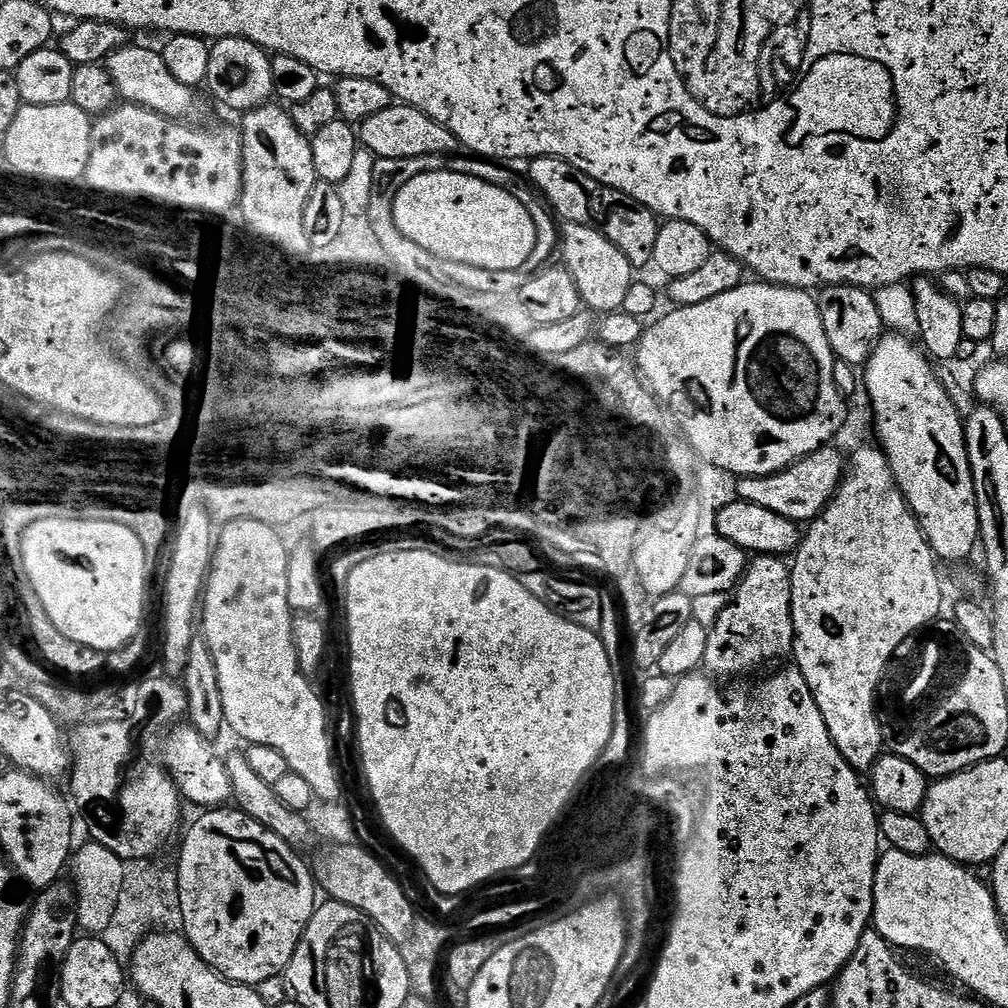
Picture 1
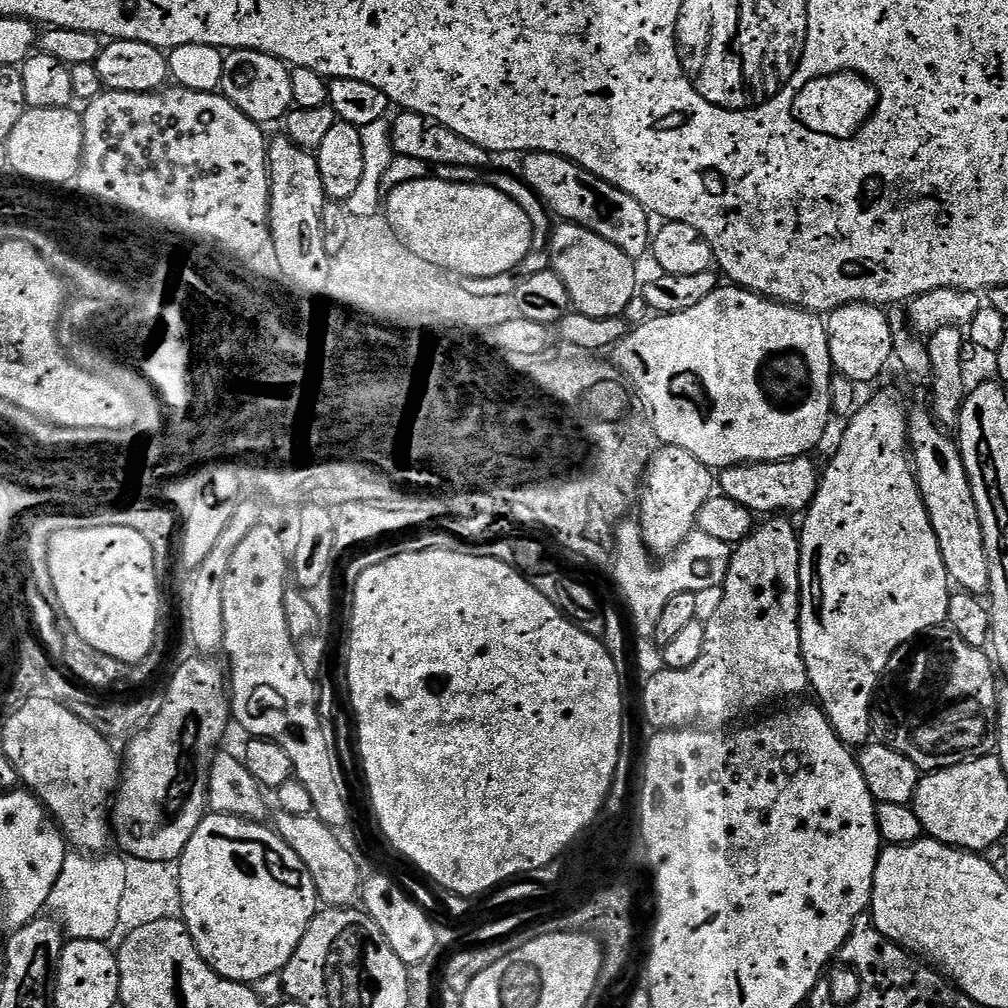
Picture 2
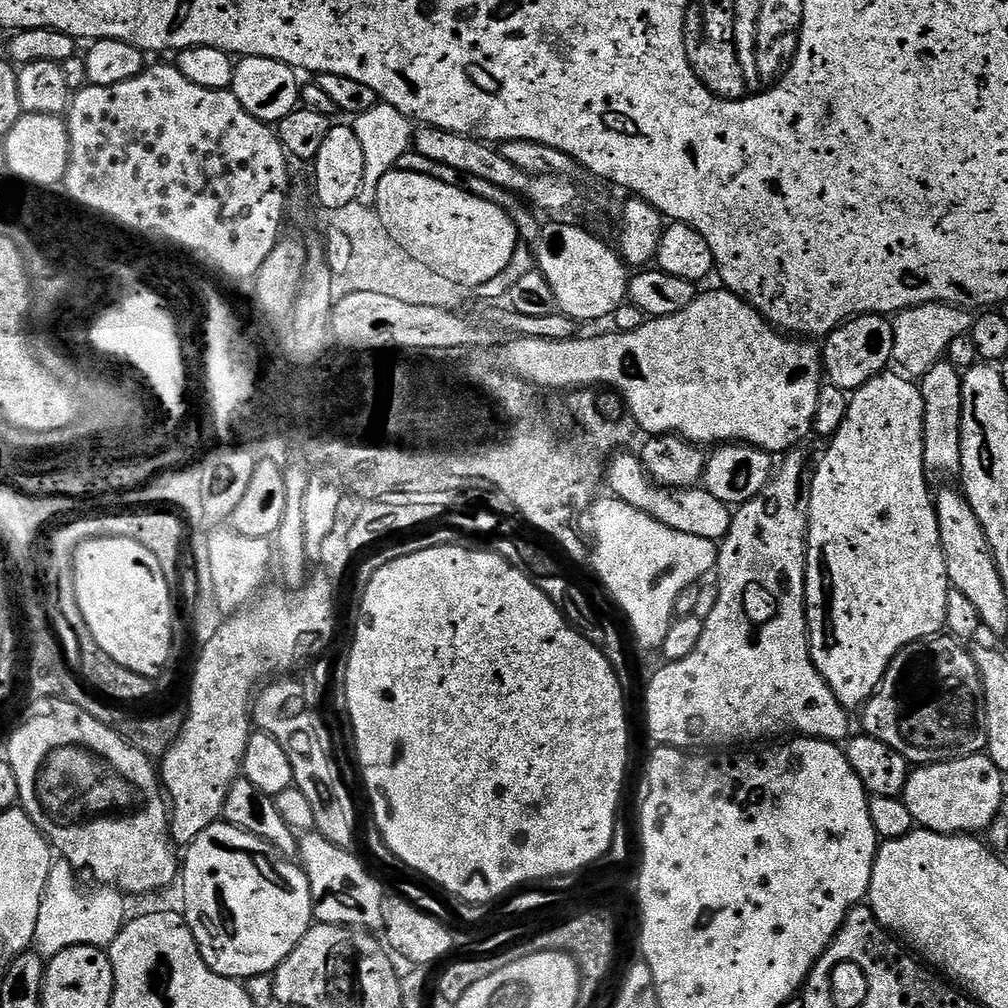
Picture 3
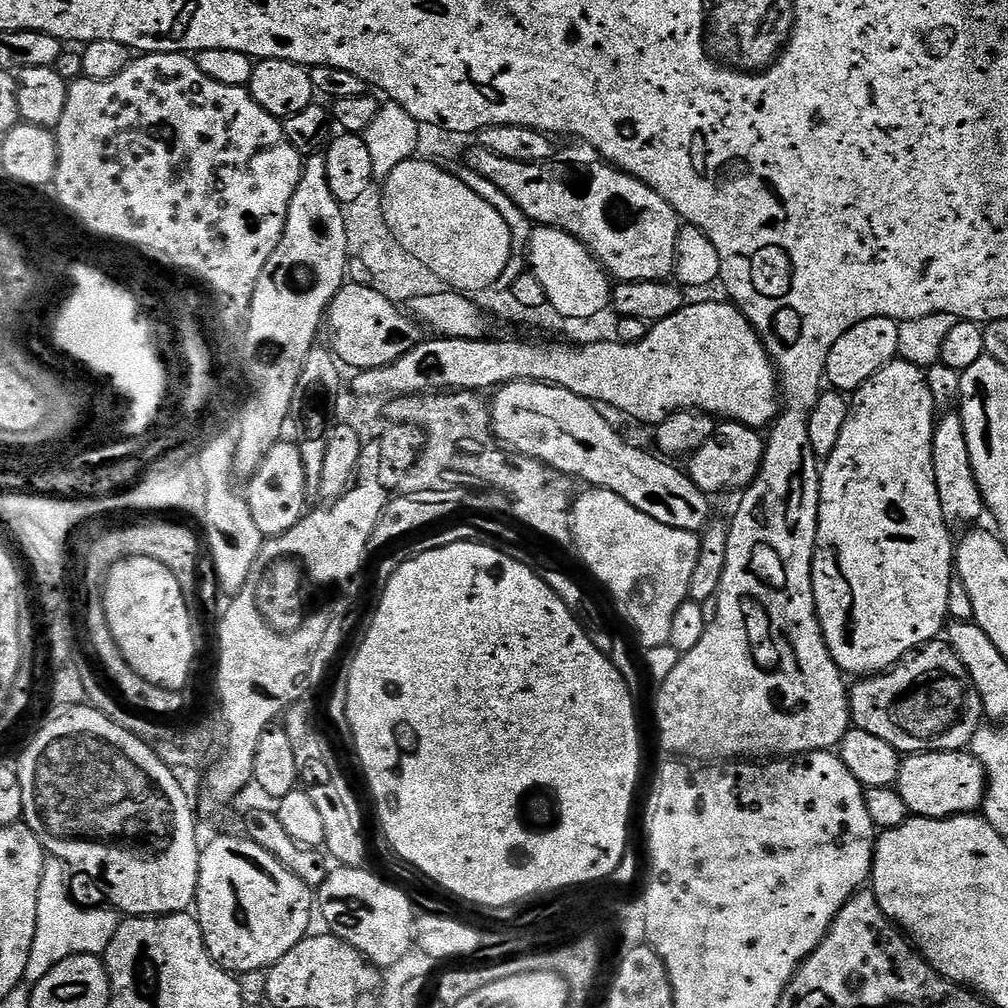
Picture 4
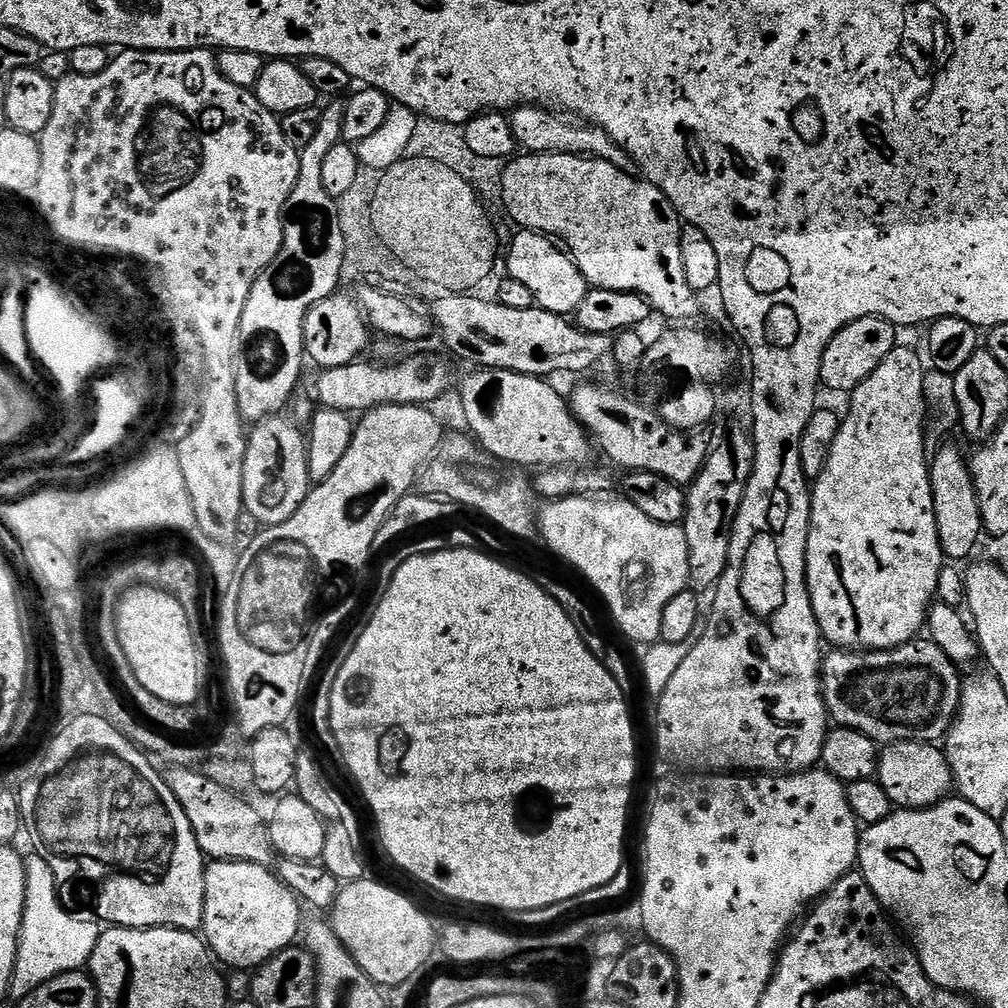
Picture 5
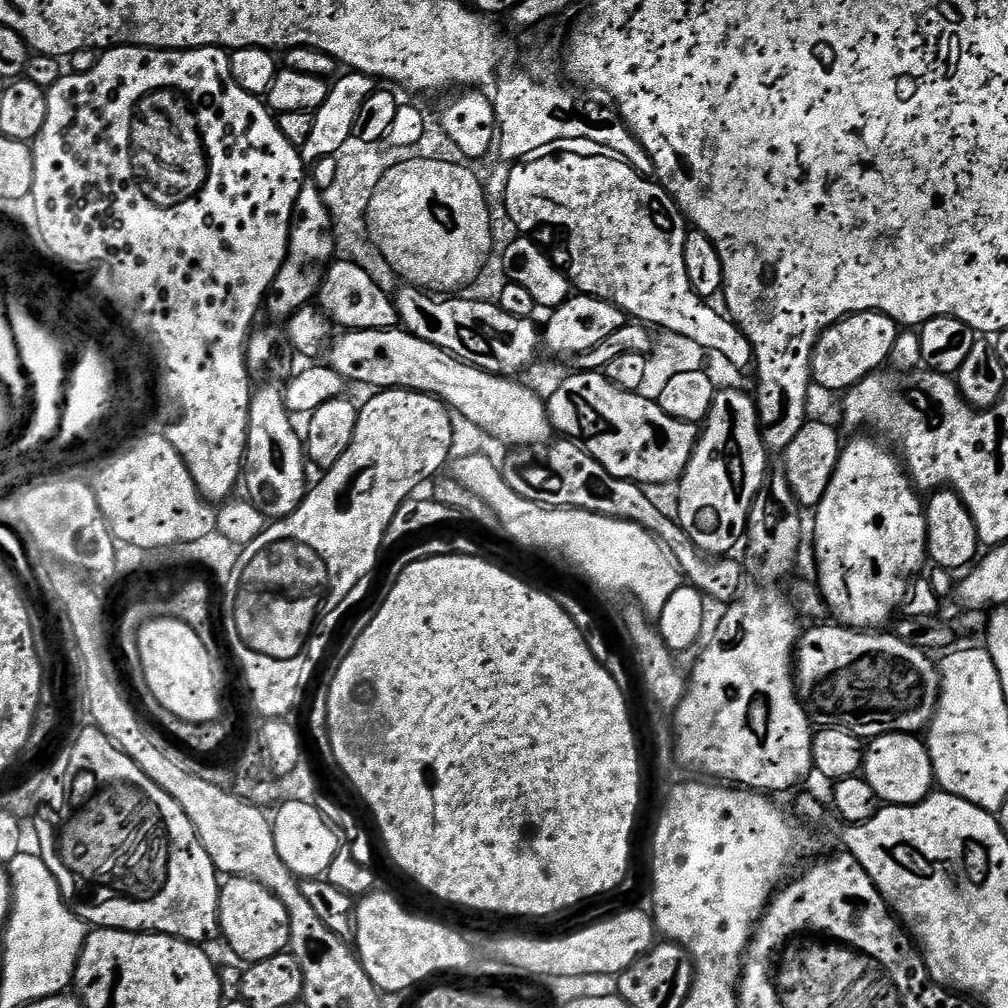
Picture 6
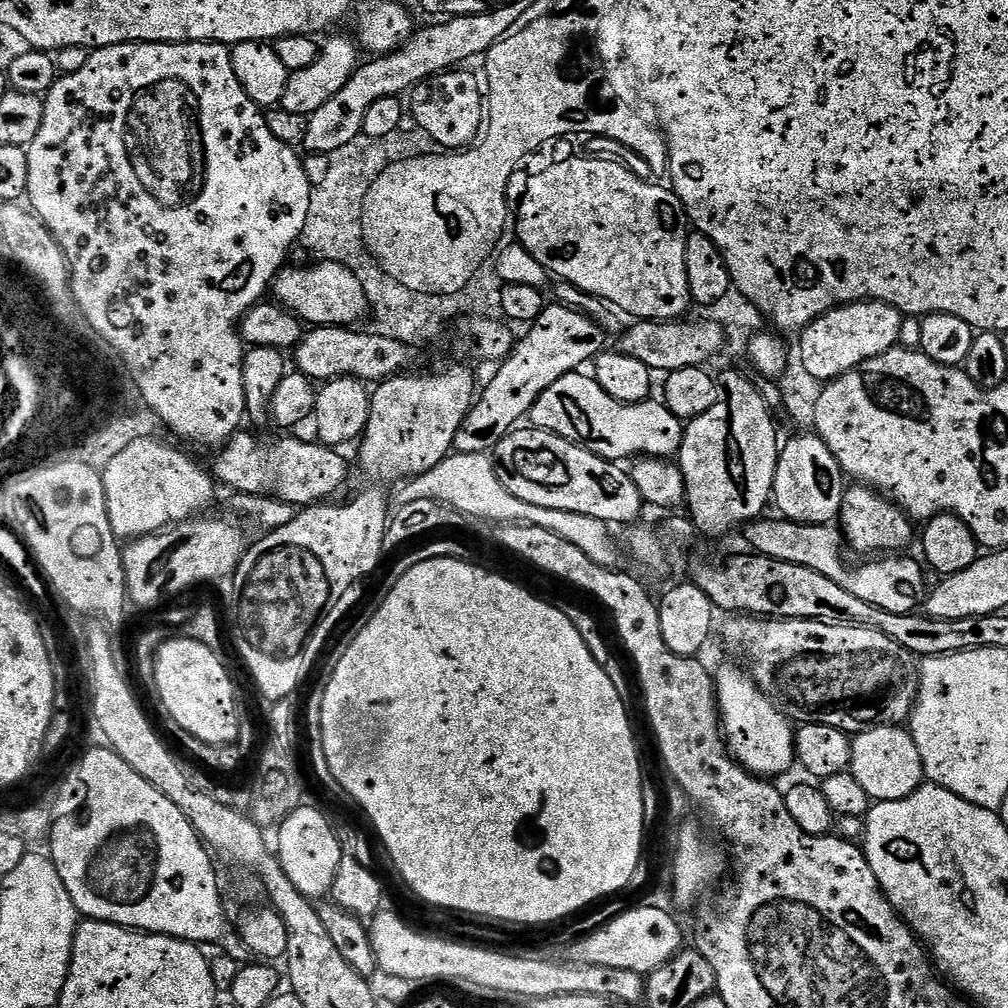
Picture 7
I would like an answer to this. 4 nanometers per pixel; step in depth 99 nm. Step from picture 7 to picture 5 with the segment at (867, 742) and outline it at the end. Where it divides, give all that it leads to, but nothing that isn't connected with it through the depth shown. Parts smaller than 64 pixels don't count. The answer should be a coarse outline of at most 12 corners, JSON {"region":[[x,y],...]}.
{"region":[[892,742],[878,783],[900,810],[931,808],[953,791],[935,743]]}

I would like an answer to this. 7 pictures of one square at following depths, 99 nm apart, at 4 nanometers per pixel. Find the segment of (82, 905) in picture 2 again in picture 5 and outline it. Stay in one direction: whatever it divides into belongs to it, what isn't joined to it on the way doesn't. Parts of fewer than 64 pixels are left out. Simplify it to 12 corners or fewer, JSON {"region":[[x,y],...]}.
{"region":[[24,861],[26,902],[10,989],[87,969],[102,931],[60,905],[54,870]]}

